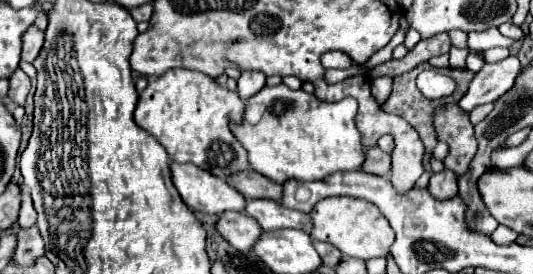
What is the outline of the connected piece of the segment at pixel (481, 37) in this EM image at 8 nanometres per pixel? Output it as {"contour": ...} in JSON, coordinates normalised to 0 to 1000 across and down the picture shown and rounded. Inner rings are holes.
{"contour":[[[923,99],[902,117],[882,117],[876,161],[882,182],[912,186],[929,172],[957,172],[966,146],[944,131],[934,102]]]}

